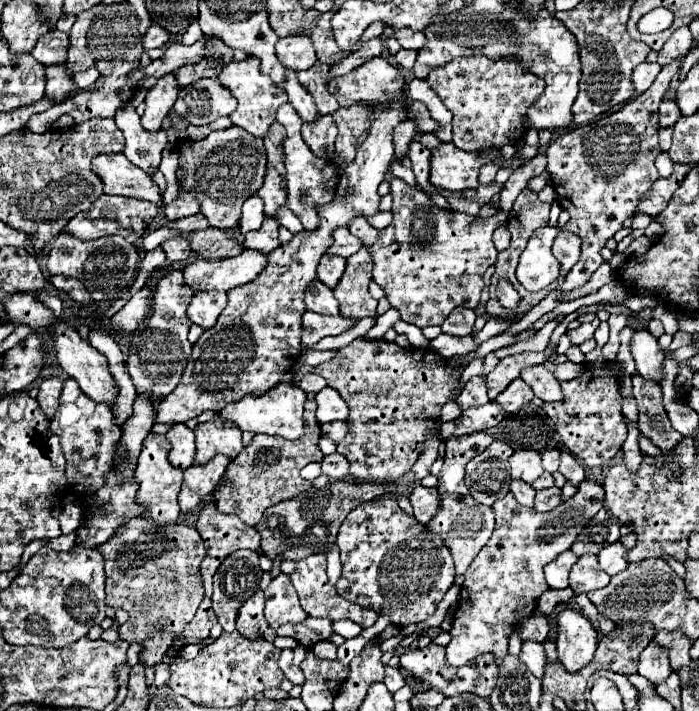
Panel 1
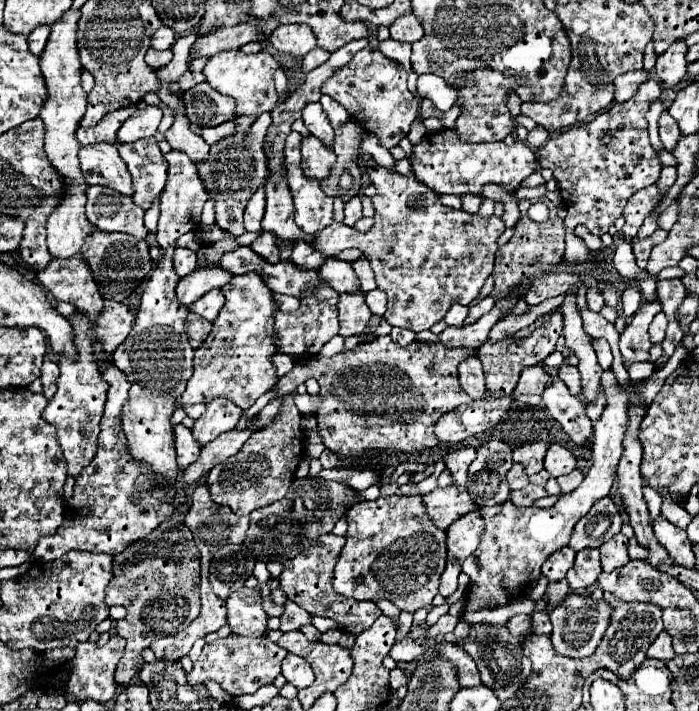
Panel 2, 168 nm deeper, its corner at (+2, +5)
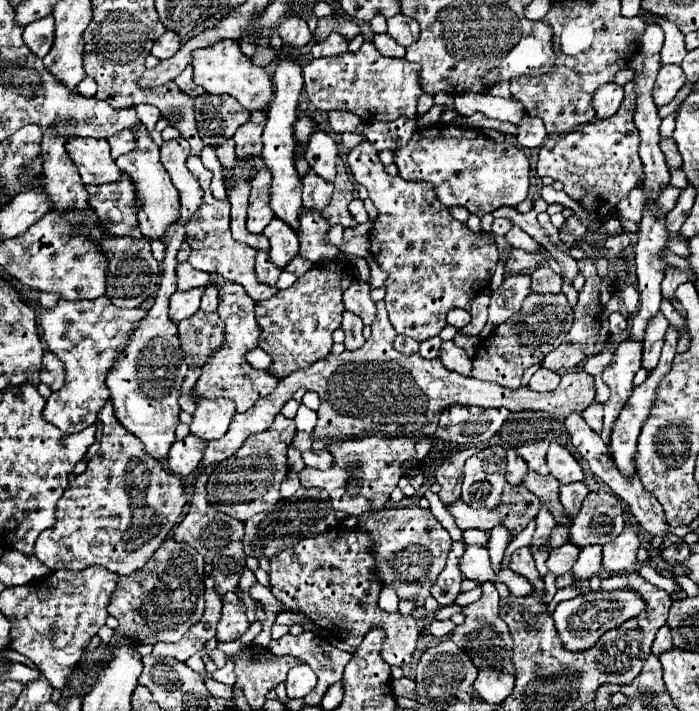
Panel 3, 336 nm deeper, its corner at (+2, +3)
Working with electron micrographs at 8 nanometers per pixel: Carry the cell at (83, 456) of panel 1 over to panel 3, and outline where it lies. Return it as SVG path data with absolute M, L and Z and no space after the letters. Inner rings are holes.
M107 296L95 300L59 300L55 308L41 310L41 332L47 348L65 364L65 386L53 392L43 410L43 418L61 432L81 432L97 420L97 412L109 400L105 386L107 372L115 366L119 354L127 348L129 336L137 324L147 316L143 308L119 308Z

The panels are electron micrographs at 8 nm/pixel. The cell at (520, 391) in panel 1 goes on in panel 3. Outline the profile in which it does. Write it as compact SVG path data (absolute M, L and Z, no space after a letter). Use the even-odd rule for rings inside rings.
M539 368L529 380L529 388L537 390L537 392L549 392L549 390L555 390L559 386L559 380L561 380L559 372L547 370L547 368Z

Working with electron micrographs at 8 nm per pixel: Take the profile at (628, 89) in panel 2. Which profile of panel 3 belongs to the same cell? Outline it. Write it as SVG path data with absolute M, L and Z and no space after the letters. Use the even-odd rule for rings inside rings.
M609 82L609 84L601 86L599 90L595 90L595 94L591 98L591 106L595 108L595 116L599 120L605 120L605 118L613 116L615 110L619 110L621 100L623 100L621 86Z

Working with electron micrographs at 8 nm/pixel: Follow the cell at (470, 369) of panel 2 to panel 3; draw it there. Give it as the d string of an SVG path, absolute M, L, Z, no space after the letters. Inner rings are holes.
M441 342L439 360L447 370L453 370L463 376L471 376L471 360L463 348L459 348L455 342Z

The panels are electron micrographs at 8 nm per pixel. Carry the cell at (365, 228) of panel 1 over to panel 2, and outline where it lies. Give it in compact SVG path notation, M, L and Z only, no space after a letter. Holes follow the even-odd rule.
M353 196L345 203L345 224L353 226L362 217L362 203L359 196Z

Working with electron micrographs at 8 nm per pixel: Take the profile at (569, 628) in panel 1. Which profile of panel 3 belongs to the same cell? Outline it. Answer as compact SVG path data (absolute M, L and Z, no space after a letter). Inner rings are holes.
M621 588L621 590L611 590L611 592L597 590L589 594L579 594L573 600L561 602L553 612L553 620L565 648L573 652L581 652L593 646L593 642L597 642L599 636L605 634L607 630L613 630L621 626L623 622L637 618L643 608L645 608L643 596L631 588Z

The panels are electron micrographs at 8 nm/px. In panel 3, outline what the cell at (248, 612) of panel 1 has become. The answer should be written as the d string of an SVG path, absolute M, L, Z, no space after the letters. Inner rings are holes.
M243 602L239 604L225 604L221 612L221 620L217 624L217 640L219 642L233 642L239 636L243 636L249 628L247 616L245 616L245 606Z

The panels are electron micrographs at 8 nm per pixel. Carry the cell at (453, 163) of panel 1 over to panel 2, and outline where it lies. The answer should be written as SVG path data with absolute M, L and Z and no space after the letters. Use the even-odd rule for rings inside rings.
M443 128L435 134L427 134L419 144L413 146L411 158L413 172L419 182L429 186L437 194L481 194L483 184L495 182L517 190L521 180L537 170L537 160L531 148L515 140L511 146L505 142L483 142L483 144L465 144L457 140L457 134L449 128Z

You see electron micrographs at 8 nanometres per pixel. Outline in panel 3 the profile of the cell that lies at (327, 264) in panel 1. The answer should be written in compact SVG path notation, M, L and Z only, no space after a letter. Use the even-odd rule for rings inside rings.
M353 282L343 294L345 308L353 314L357 314L363 324L371 324L375 318L375 302L369 296L369 284L365 282Z

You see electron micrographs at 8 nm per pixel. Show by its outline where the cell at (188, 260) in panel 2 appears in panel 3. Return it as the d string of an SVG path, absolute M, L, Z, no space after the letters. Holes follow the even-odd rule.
M189 262L177 264L177 290L193 290L209 284L209 274L195 270Z

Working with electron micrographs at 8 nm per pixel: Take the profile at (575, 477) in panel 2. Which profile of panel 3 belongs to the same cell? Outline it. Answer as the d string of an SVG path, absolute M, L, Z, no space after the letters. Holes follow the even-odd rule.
M573 482L573 484L563 484L561 486L561 504L565 508L565 514L575 518L579 508L581 508L581 502L585 500L585 496L589 494L587 486L583 482Z

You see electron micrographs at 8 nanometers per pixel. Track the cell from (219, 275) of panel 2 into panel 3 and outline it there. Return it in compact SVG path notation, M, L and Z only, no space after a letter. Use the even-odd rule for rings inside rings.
M189 290L189 292L175 292L171 296L171 306L169 306L169 318L179 324L181 320L193 316L199 310L199 300L201 300L203 290Z

